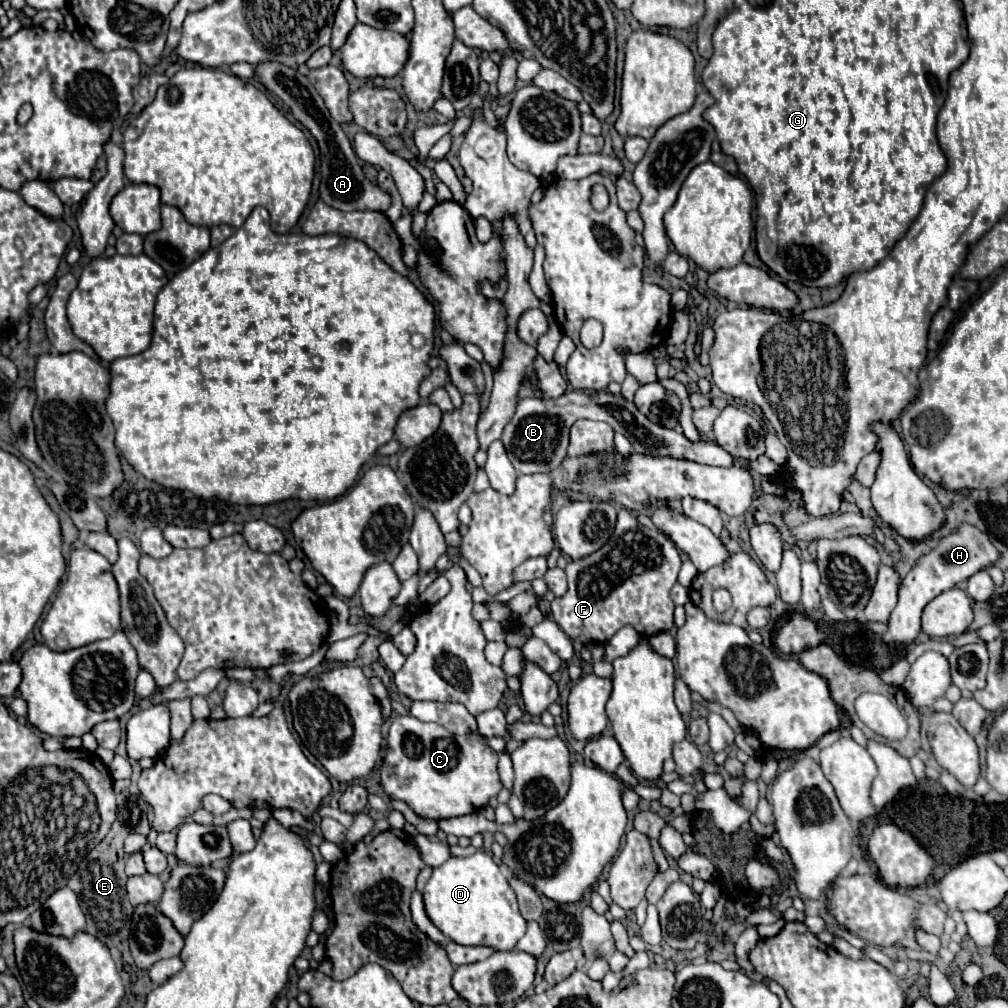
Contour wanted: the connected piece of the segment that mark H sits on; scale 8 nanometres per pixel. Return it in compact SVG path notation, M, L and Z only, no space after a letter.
M968 522L960 524L954 532L950 532L948 536L944 536L938 542L936 548L932 548L930 552L926 552L924 556L920 556L920 560L914 564L914 568L902 580L900 592L898 592L898 604L896 604L892 616L890 616L888 632L886 632L884 640L892 642L892 644L898 644L898 646L914 644L916 638L918 638L918 634L920 634L922 608L932 598L936 598L940 592L954 588L962 580L968 580L978 570L990 568L998 558L1000 558L1000 552L990 542L990 538L988 538L986 532L982 532L980 528L976 528L976 526L968 524Z

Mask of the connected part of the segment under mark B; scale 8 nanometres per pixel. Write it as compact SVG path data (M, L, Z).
M570 390L556 400L538 400L538 398L524 398L518 402L512 420L506 424L502 442L506 446L508 458L512 466L520 474L548 474L560 468L562 460L566 458L568 448L568 432L572 424L580 418L608 422L616 432L624 434L636 452L646 456L676 456L682 460L692 460L698 464L708 466L732 466L734 458L720 448L712 440L698 440L690 442L680 430L660 428L652 424L636 406L628 402L622 394L614 396L608 390Z

